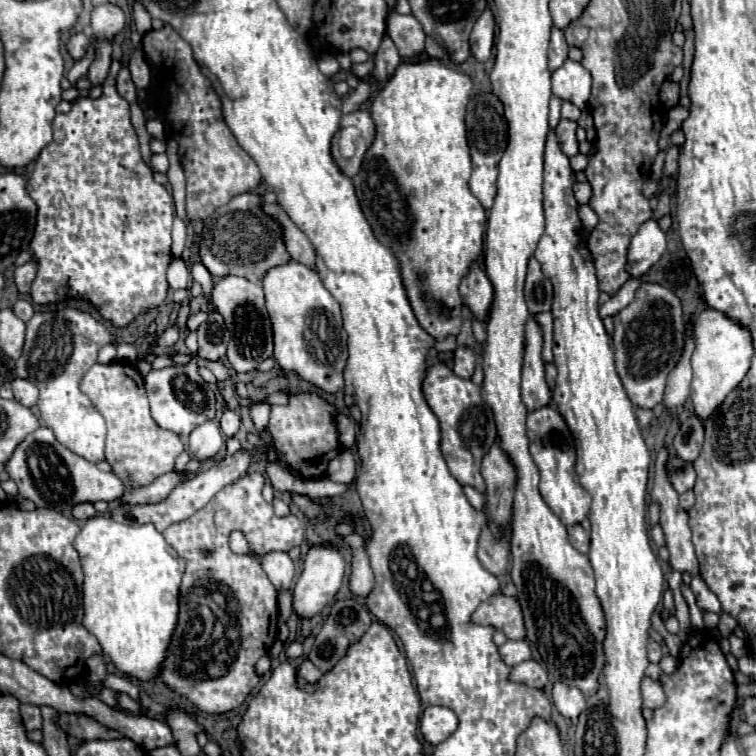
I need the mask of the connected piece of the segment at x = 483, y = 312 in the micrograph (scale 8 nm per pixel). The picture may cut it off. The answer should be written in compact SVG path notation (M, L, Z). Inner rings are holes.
M471 262L469 272L461 280L459 292L461 292L463 302L471 308L473 316L485 322L489 306L491 306L491 298L493 298L493 286L487 274L481 270L479 262Z

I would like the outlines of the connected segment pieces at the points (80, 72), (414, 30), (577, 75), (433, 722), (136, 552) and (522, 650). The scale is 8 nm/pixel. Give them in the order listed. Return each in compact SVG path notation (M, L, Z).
M89 48L87 56L85 56L83 60L79 60L79 62L75 62L75 66L69 70L67 78L69 78L69 82L71 82L71 84L75 84L81 76L85 76L85 74L87 74L87 68L89 68L91 60L93 60L93 48Z
M391 12L387 20L387 34L393 38L403 60L415 60L425 52L425 32L415 16Z
M565 60L565 64L553 72L553 94L563 102L573 102L579 110L585 110L589 92L591 74L579 62Z
M427 706L421 716L421 734L423 740L431 746L447 740L457 728L457 716L445 706Z
M93 516L83 524L79 536L75 538L75 550L81 556L81 568L85 574L83 626L99 640L103 654L111 658L119 672L137 680L155 680L177 624L179 584L185 572L185 560L177 556L153 524L125 526L107 516Z
M507 640L503 646L499 646L499 656L507 666L517 666L523 660L531 658L531 648L527 644L527 640Z

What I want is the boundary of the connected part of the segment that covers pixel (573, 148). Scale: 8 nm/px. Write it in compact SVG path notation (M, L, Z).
M561 120L559 126L555 128L555 134L559 138L559 146L563 150L565 156L573 158L579 150L577 150L577 136L575 136L575 128L577 128L577 122L571 122L571 120Z

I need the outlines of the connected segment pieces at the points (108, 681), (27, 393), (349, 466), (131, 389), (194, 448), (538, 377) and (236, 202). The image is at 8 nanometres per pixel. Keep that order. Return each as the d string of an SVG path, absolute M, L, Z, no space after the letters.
M107 674L105 678L105 686L115 690L115 692L123 692L123 694L129 694L133 700L137 700L139 696L139 688L137 684L133 684L129 678L125 676L115 676L115 674Z
M23 378L13 380L13 394L15 394L17 402L21 402L23 406L29 406L29 408L35 406L39 400L37 386L33 386L29 380L23 380Z
M343 450L339 456L335 456L325 472L325 478L337 482L337 484L349 484L355 478L355 460L349 450Z
M121 362L95 364L83 376L81 390L91 398L95 408L105 418L105 460L111 464L113 474L119 476L123 484L127 484L125 492L147 486L151 482L151 476L161 476L173 471L176 458L185 450L184 443L179 436L175 436L175 432L161 430L153 422L143 378L137 368Z
M207 420L207 424L199 424L199 428L195 428L189 434L189 452L197 460L213 458L221 446L223 446L221 428L213 420Z
M529 318L525 326L525 360L523 360L523 382L521 396L529 412L535 408L543 408L551 402L551 390L545 382L545 370L541 360L543 336L537 322Z
M239 194L205 220L201 234L201 262L213 278L243 276L251 282L261 282L267 270L291 262L291 256L287 256L281 224L263 212L263 198L259 194Z

